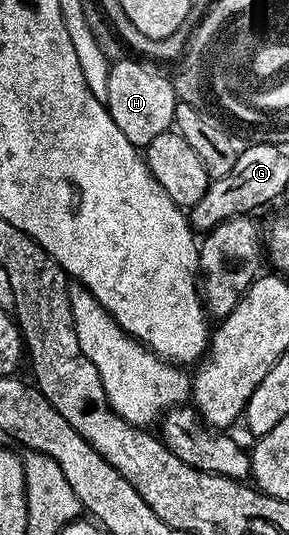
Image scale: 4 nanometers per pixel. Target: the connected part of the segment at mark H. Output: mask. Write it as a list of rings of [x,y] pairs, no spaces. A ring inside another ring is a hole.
[[[123,58],[115,60],[110,65],[108,74],[108,94],[104,101],[106,109],[110,111],[112,122],[120,126],[120,131],[124,133],[124,138],[132,142],[134,147],[145,149],[156,134],[164,134],[171,131],[174,123],[174,106],[176,95],[174,88],[170,85],[170,80],[166,76],[161,76],[154,68],[149,68],[141,59]]]

